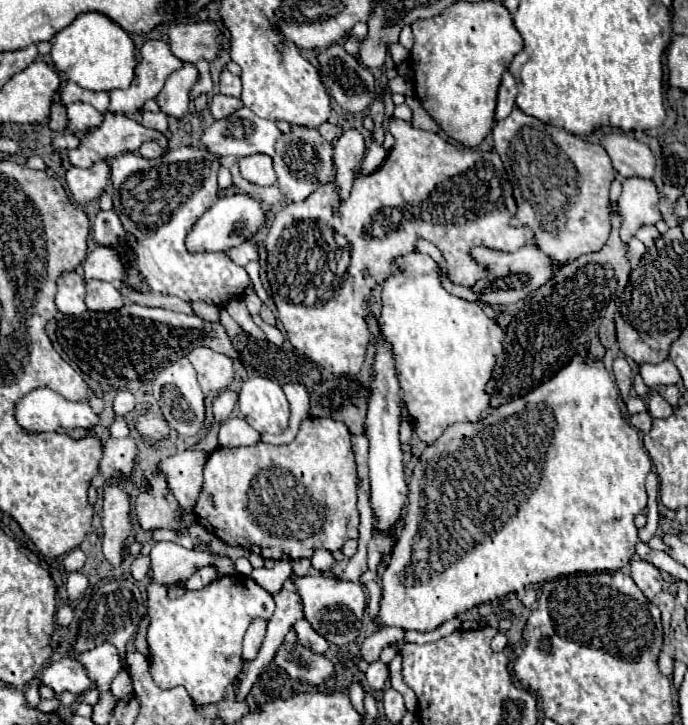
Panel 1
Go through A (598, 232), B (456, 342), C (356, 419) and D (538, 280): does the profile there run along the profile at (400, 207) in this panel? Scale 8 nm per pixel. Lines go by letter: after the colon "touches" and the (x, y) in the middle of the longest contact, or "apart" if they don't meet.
A: touches (513, 197)
B: touches (396, 264)
C: touches (346, 376)
D: touches (490, 249)

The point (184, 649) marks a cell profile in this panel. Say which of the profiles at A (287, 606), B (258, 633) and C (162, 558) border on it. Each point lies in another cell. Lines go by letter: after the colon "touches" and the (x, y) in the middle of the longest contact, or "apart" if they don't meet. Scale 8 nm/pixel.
A: touches (273, 609)
B: touches (244, 634)
C: touches (165, 583)

